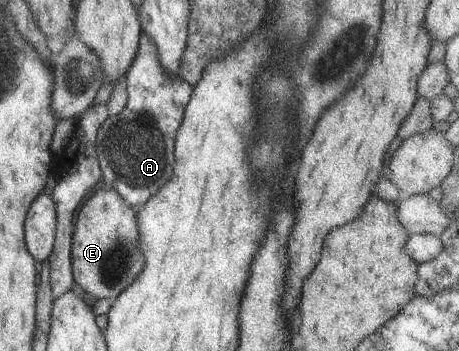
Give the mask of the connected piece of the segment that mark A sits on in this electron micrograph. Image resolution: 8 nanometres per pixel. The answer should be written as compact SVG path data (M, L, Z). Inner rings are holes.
M140 34L132 63L125 73L127 100L120 113L107 116L99 123L95 137L96 159L99 163L101 178L105 187L109 187L130 206L144 203L162 187L173 171L174 136L181 124L185 105L191 94L191 86L179 75L171 78L160 65L156 46L153 46L150 36Z

